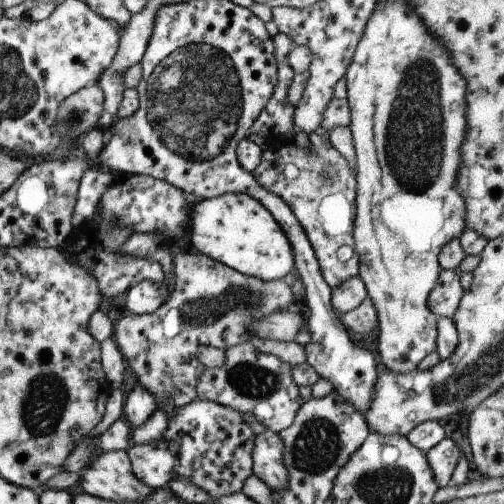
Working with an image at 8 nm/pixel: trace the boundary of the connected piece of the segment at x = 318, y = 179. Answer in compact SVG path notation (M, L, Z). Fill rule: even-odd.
M320 126L313 133L307 135L307 137L309 138L310 150L306 147L292 144L270 146L267 150L263 151L260 164L251 173L258 181L258 184L261 184L272 194L279 196L290 207L314 249L322 276L333 289L342 280L359 274L359 256L356 251L348 260L340 260L338 258L338 250L342 246L350 246L350 248L355 246L353 228L357 209L357 169L351 167L347 158L338 149L334 148L329 139L329 132L325 128Z

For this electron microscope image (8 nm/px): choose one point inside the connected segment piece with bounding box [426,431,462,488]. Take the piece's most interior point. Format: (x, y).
(442, 458)

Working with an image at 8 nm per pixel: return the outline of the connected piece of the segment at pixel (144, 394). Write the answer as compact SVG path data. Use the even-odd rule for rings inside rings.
M134 383L124 397L123 419L132 428L140 426L158 408L155 398L142 383Z

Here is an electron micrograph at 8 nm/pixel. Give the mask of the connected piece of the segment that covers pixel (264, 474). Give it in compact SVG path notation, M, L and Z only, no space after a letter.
M266 429L255 438L253 474L273 491L282 491L289 484L289 472L283 461L284 443L279 433Z

